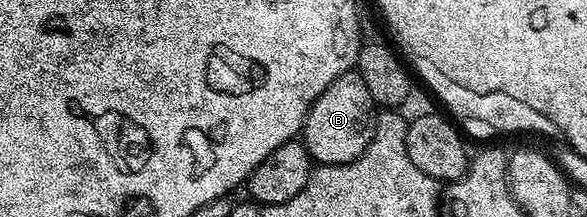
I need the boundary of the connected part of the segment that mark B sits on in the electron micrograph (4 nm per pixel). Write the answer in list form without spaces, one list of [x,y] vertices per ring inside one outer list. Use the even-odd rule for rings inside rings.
[[[356,72],[341,74],[331,86],[324,88],[321,96],[310,106],[306,121],[302,123],[300,138],[315,163],[324,166],[344,164],[356,160],[362,155],[364,148],[368,148],[374,135],[375,121],[376,103],[368,92],[368,84],[364,84],[364,80]]]

